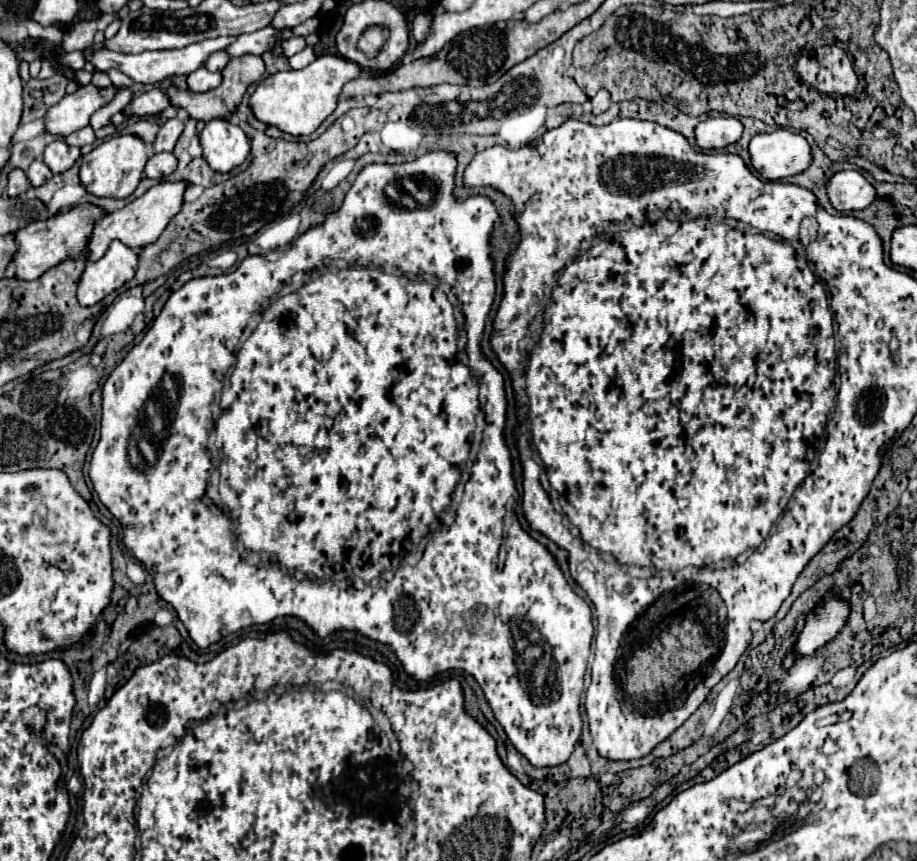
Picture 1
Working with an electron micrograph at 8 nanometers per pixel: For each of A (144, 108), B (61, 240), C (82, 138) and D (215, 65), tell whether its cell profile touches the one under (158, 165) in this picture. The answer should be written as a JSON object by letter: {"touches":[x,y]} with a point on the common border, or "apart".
{"A":"apart","B":"apart","C":"apart","D":"apart"}

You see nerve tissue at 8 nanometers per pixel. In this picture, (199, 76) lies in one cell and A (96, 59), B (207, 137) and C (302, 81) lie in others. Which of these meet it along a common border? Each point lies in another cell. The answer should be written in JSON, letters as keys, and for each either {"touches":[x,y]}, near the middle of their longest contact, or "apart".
{"A":{"touches":[194,70]},"B":"apart","C":"apart"}

